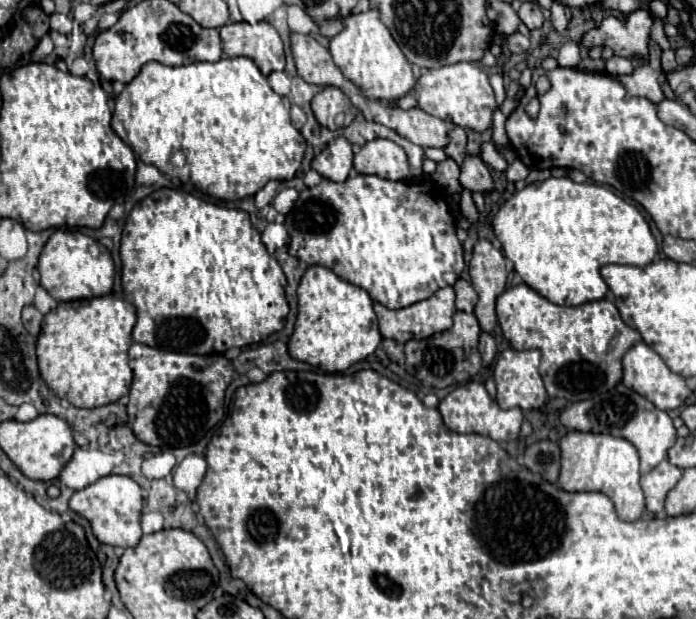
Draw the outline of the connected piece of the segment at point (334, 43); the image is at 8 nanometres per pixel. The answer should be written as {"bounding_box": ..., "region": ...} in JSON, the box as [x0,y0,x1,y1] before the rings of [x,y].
{"bounding_box":[331,11,415,103],"region":[[[365,11],[359,15],[349,15],[343,19],[345,29],[331,37],[331,57],[341,73],[361,91],[363,97],[395,103],[403,95],[411,93],[415,79],[411,73],[411,63],[401,53],[399,45],[393,41],[389,29],[381,23],[379,11]]]}

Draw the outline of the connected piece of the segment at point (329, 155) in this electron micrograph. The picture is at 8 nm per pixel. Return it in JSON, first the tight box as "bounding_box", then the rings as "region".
{"bounding_box":[311,137,353,181],"region":[[[337,137],[333,143],[329,143],[313,161],[311,167],[325,179],[331,181],[345,181],[351,167],[353,167],[353,151],[351,143],[343,137]]]}

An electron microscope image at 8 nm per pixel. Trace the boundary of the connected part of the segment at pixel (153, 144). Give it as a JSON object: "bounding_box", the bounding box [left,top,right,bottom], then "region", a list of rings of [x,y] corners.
{"bounding_box":[113,57,305,199],"region":[[[233,57],[233,59],[221,59],[217,63],[191,63],[191,65],[183,65],[183,67],[167,67],[161,65],[157,61],[145,63],[139,71],[139,75],[125,85],[125,89],[121,91],[121,95],[115,101],[115,113],[113,113],[113,131],[135,151],[135,155],[149,165],[155,165],[161,173],[169,177],[177,177],[182,183],[193,182],[197,189],[201,189],[203,193],[211,195],[211,197],[219,197],[219,199],[241,199],[247,195],[253,195],[257,189],[261,189],[267,181],[277,179],[277,181],[289,181],[295,177],[295,171],[301,165],[303,153],[305,153],[305,139],[303,135],[295,129],[290,119],[290,102],[286,97],[277,95],[269,83],[267,77],[257,69],[257,65],[247,59],[247,57]]]}

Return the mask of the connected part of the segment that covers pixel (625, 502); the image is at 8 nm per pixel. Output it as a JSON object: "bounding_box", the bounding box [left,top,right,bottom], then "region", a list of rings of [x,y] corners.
{"bounding_box":[557,431,645,521],"region":[[[569,431],[561,441],[561,471],[557,487],[565,491],[599,491],[605,493],[617,509],[617,515],[623,521],[635,521],[645,509],[643,491],[639,485],[639,455],[637,449],[621,439],[611,435],[595,435],[583,431]]]}

